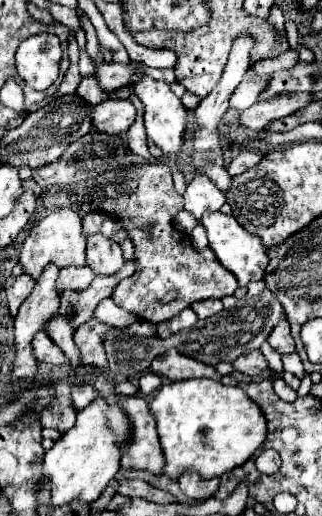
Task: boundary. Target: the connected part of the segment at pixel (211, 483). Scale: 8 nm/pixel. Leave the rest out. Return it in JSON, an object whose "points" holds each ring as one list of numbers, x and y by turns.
{"points":[[185,470,181,476,179,476,179,486,181,490,193,498,193,500,205,500,205,498,211,498,211,494,219,488,219,478,209,478,209,480,203,480,203,478,197,478,197,472,195,470]]}

